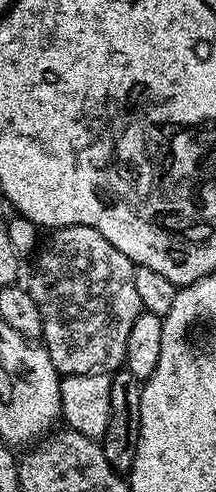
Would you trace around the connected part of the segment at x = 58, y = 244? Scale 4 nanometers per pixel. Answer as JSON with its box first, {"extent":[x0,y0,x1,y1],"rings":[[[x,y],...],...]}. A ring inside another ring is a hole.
{"extent":[28,227,143,376],"rings":[[[59,227],[51,235],[54,236],[47,241],[46,248],[44,248],[44,243],[41,250],[37,252],[37,255],[39,254],[38,264],[34,267],[34,276],[31,277],[30,283],[28,282],[28,290],[32,293],[32,301],[36,301],[36,306],[40,309],[40,317],[42,318],[41,342],[52,357],[52,365],[58,370],[59,376],[91,375],[93,371],[113,373],[119,370],[126,362],[128,333],[132,331],[132,324],[136,321],[136,317],[143,312],[140,296],[136,291],[136,281],[134,280],[136,265],[127,255],[120,253],[120,249],[113,247],[101,233],[91,227]]]}

